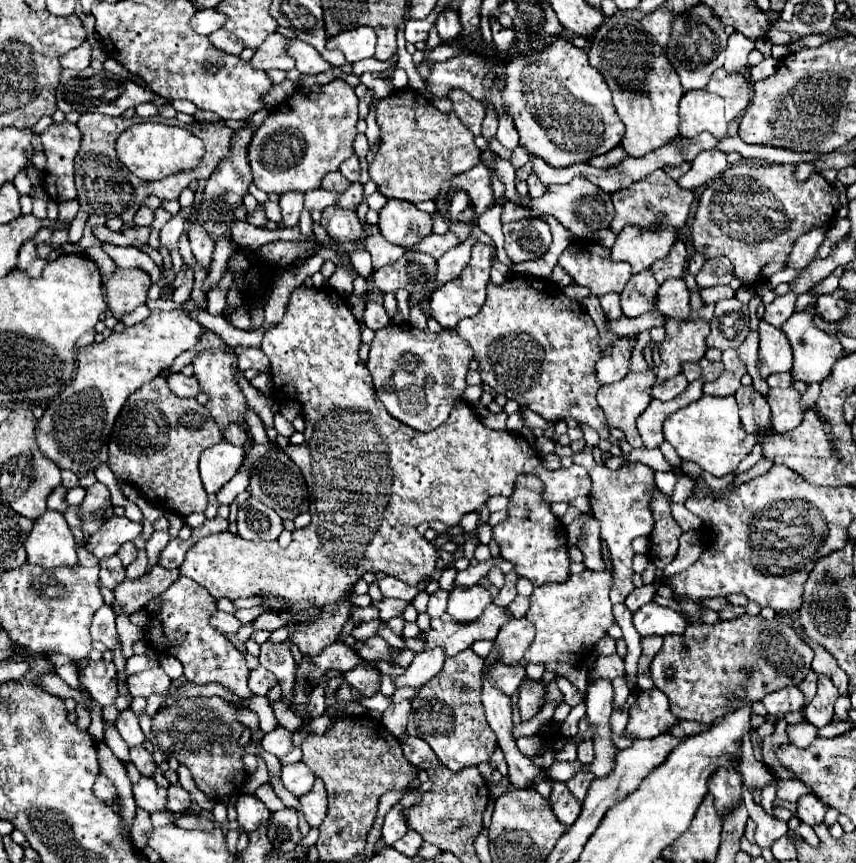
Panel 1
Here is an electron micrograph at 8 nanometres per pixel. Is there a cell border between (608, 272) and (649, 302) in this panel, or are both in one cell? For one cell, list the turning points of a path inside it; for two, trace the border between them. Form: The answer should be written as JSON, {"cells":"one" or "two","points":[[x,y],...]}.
{"cells":"two","points":[[620,295],[623,292],[625,285],[628,283],[628,280],[633,275]]}

